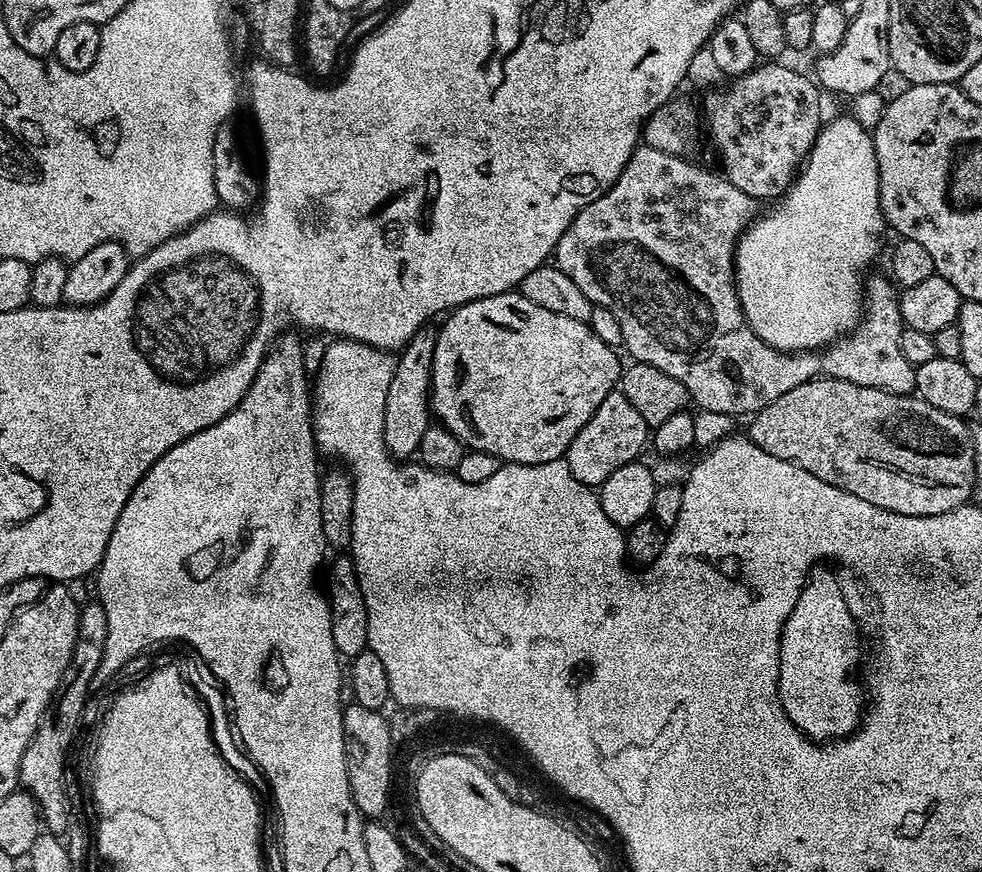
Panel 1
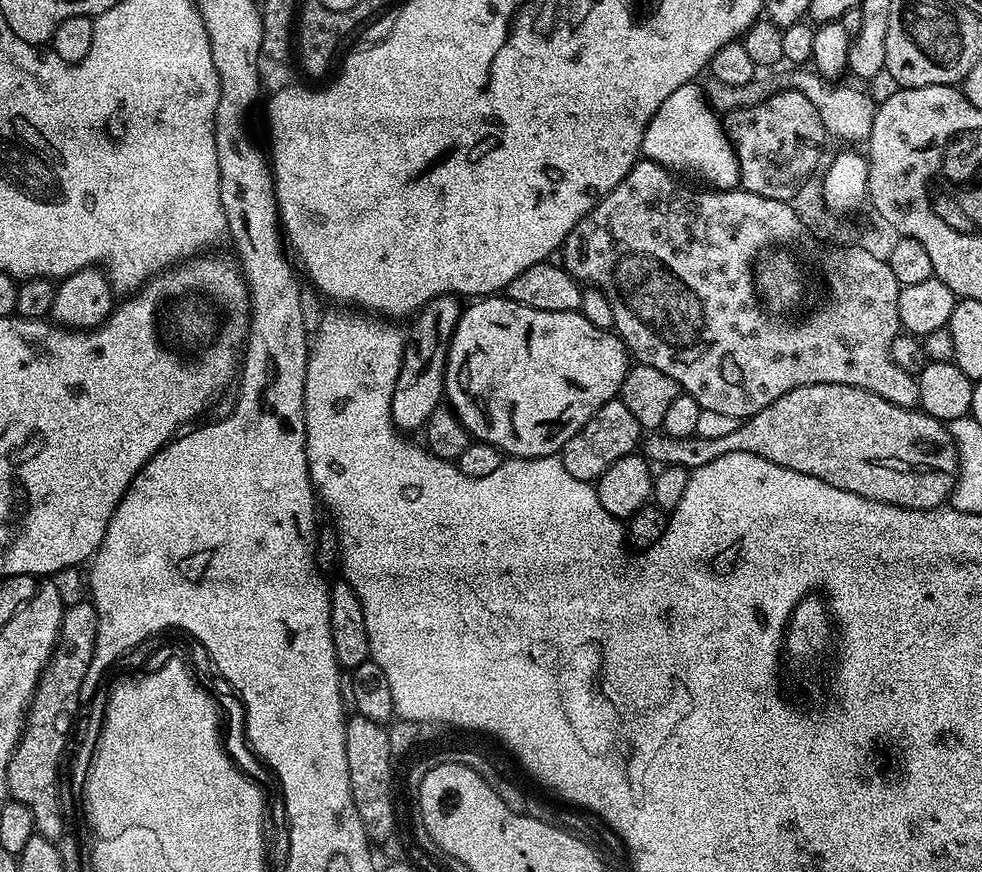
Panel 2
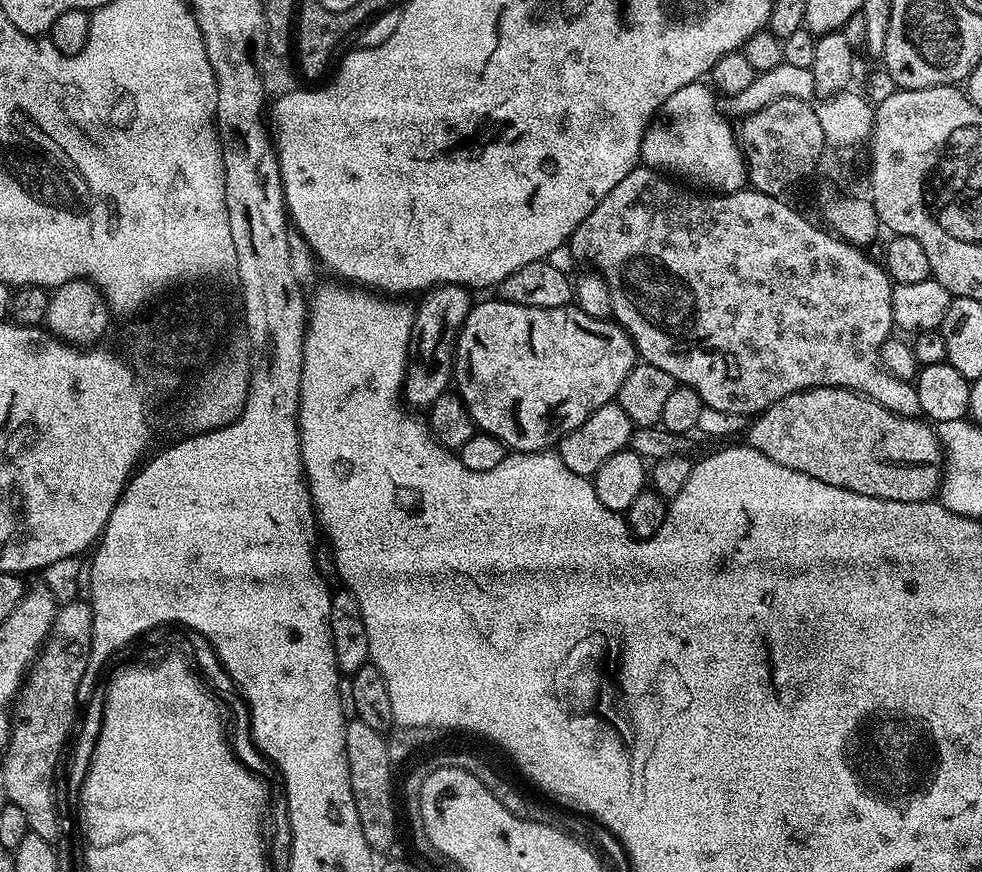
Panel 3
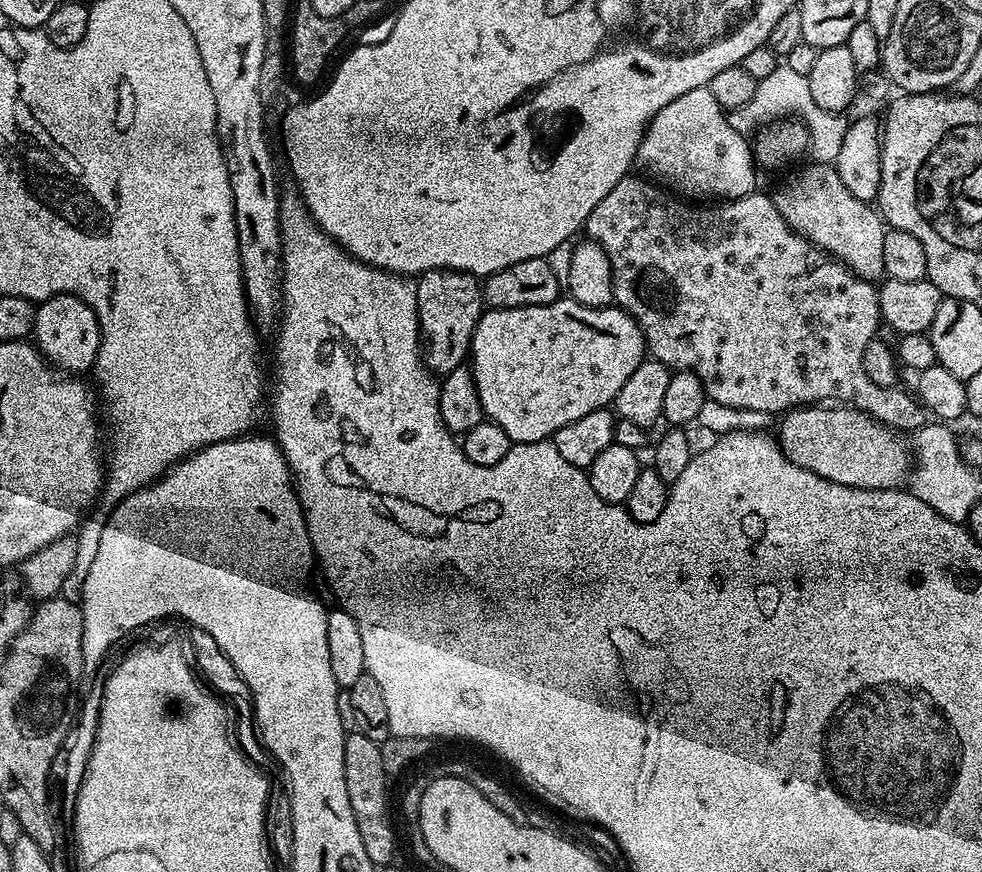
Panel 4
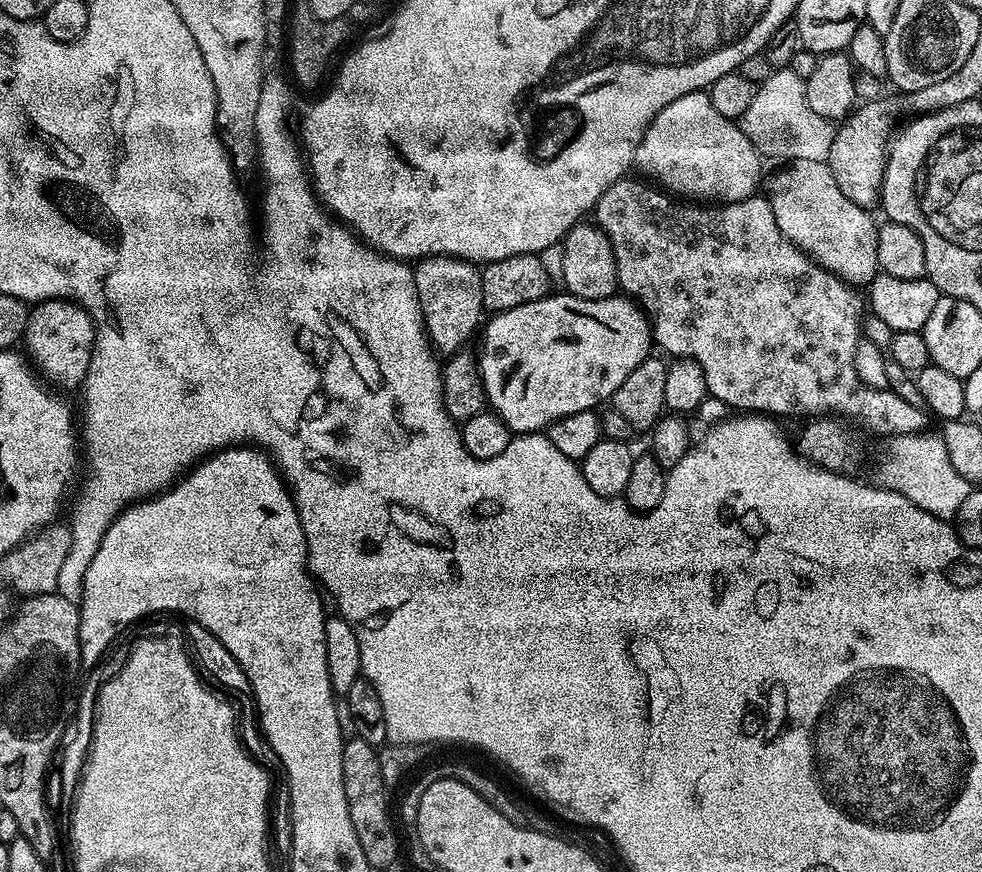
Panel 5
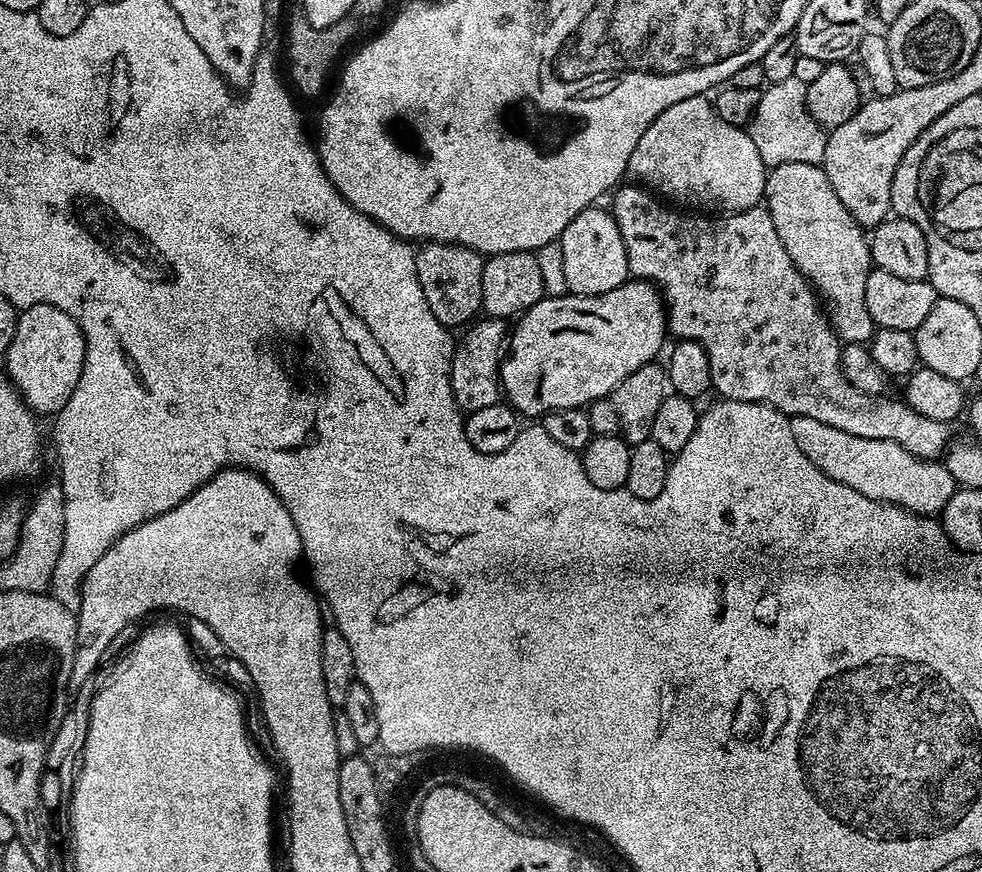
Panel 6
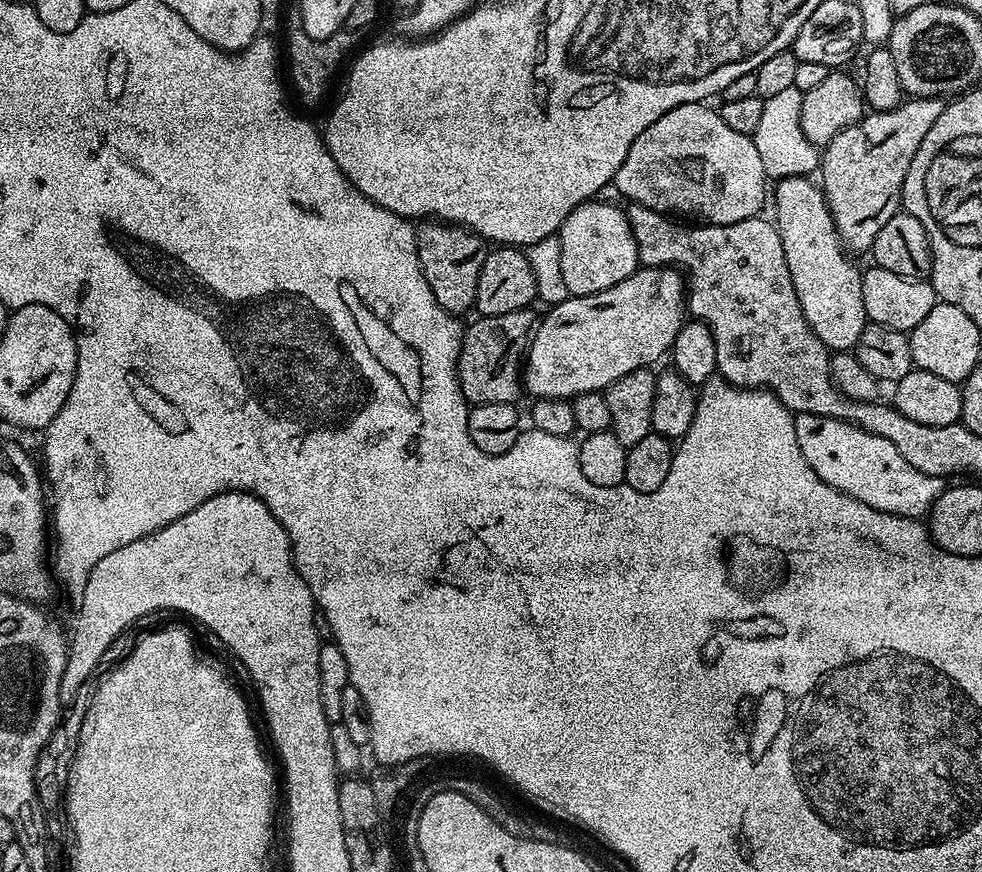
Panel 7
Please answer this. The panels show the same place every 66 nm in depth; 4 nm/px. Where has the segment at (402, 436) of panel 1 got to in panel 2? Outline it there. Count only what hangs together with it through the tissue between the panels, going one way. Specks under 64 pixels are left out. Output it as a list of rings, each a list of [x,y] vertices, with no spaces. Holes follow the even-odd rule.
[[[449,294],[431,300],[411,321],[412,332],[410,328],[404,342],[404,357],[398,370],[398,382],[394,386],[392,399],[392,420],[401,433],[411,433],[411,428],[423,429],[432,411],[441,407],[448,347],[460,321],[461,311],[461,301],[455,295]]]

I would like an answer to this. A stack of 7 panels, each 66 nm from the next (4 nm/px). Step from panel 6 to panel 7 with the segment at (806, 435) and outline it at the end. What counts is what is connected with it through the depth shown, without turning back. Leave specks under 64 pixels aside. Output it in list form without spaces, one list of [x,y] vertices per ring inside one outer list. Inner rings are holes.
[[[795,413],[794,434],[798,434],[798,447],[802,449],[802,458],[810,462],[810,470],[826,482],[826,486],[834,486],[834,490],[842,490],[842,494],[850,494],[850,498],[858,498],[858,502],[866,502],[874,510],[882,510],[886,514],[898,514],[909,518],[927,517],[934,502],[946,487],[945,477],[927,476],[922,470],[914,470],[902,454],[898,454],[894,442],[886,442],[886,438],[878,438],[862,430],[856,424],[851,424],[838,418],[828,418],[818,414]]]

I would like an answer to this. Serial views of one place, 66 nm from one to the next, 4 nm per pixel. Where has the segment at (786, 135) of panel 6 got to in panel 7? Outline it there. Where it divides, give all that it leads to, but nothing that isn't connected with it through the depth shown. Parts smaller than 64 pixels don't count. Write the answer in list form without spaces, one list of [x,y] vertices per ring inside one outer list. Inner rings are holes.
[[[791,88],[774,94],[774,98],[764,100],[758,130],[751,135],[754,146],[758,146],[758,155],[762,157],[765,177],[773,181],[786,179],[788,176],[807,177],[819,169],[822,159],[821,149],[811,144],[806,134],[802,134],[800,123],[802,122],[803,97],[804,93]]]

